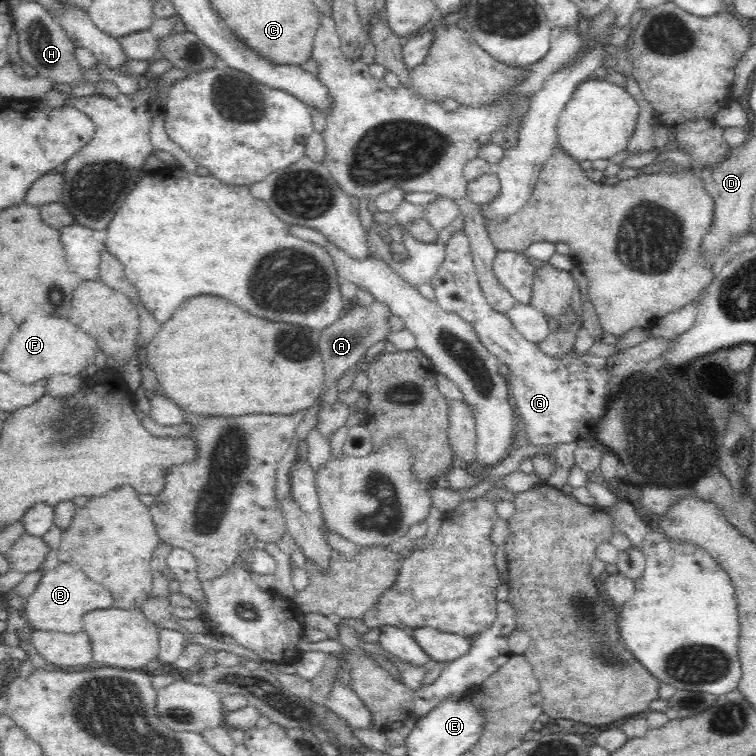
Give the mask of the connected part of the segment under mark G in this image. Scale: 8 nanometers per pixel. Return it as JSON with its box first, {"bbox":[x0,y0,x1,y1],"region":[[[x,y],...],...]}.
{"bbox":[429,230,608,451],"region":[[[463,230],[453,232],[451,238],[448,239],[444,262],[429,280],[429,283],[434,289],[435,300],[440,305],[440,308],[443,308],[446,312],[457,314],[468,324],[471,324],[476,336],[486,347],[486,350],[493,354],[497,360],[507,364],[508,369],[510,369],[507,378],[509,393],[511,394],[514,409],[518,411],[518,417],[525,423],[528,445],[536,446],[542,451],[542,448],[553,449],[558,444],[576,443],[580,440],[590,442],[596,439],[596,428],[607,412],[608,380],[603,365],[594,361],[587,361],[577,354],[567,353],[562,358],[550,358],[537,345],[526,340],[517,331],[507,313],[496,312],[489,305],[482,292],[470,250],[470,243]]]}

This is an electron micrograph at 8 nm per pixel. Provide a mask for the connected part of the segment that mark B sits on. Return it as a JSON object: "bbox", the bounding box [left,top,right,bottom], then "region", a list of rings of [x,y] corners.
{"bbox":[21,561,112,634],"region":[[[60,561],[56,568],[45,571],[21,611],[32,629],[76,634],[82,631],[84,614],[110,608],[112,603],[111,592],[105,586],[84,576],[74,565]]]}

